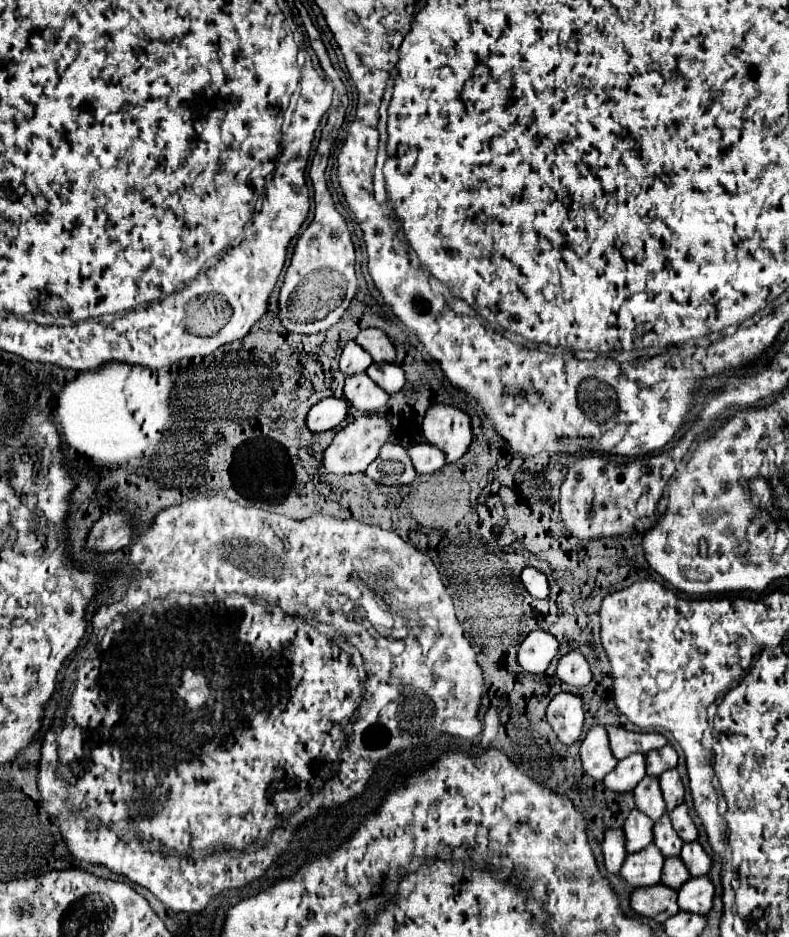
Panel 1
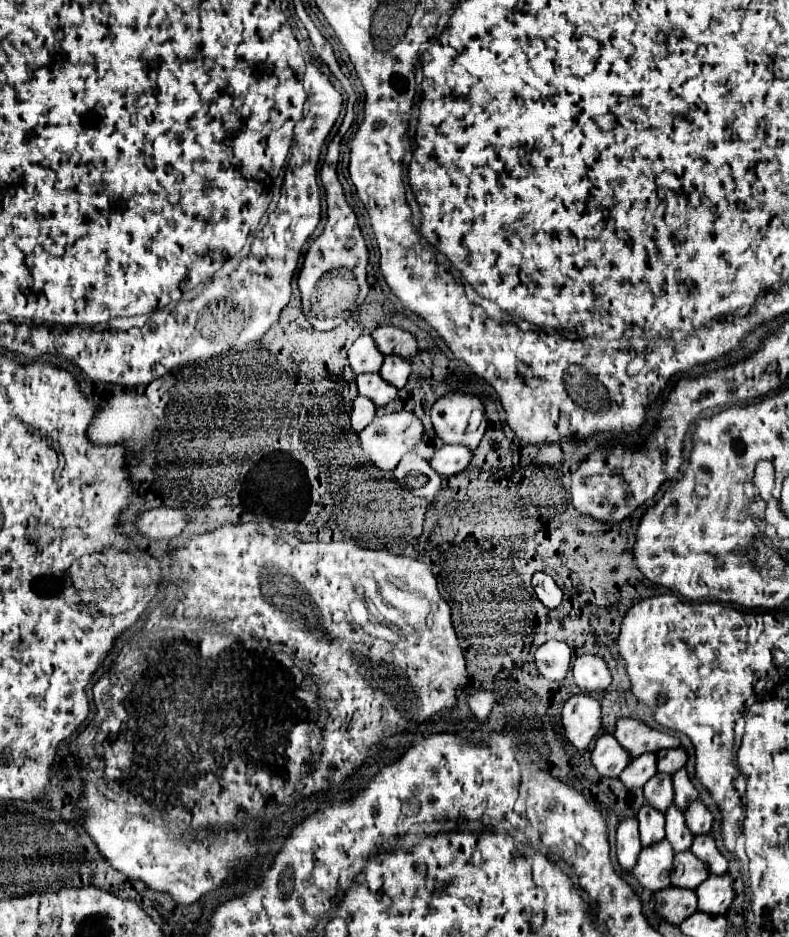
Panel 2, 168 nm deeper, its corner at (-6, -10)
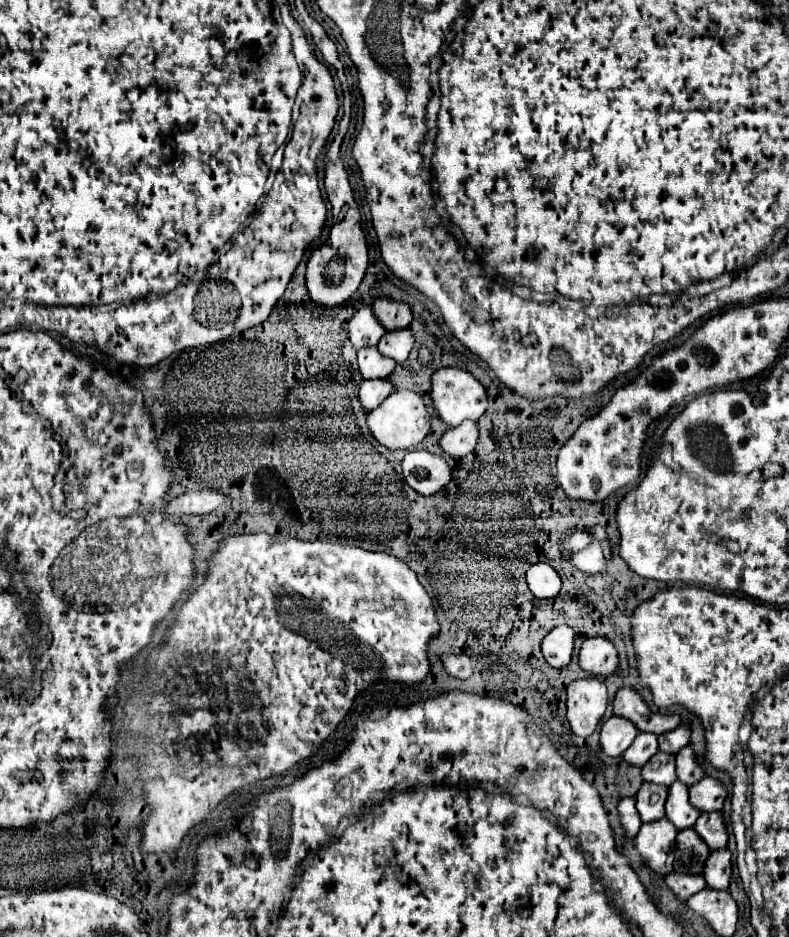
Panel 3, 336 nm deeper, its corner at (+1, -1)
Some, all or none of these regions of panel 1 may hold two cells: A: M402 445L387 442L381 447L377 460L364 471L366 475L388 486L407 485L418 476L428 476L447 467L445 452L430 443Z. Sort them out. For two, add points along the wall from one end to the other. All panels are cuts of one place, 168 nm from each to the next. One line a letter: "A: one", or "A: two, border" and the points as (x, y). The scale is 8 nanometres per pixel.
A: two, border (408, 447), (407, 454), (418, 475)

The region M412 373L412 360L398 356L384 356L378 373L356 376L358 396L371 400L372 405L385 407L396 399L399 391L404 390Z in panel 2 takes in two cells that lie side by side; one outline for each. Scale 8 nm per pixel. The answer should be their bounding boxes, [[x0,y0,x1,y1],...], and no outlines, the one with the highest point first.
[[379,356,412,391],[356,373,399,407]]

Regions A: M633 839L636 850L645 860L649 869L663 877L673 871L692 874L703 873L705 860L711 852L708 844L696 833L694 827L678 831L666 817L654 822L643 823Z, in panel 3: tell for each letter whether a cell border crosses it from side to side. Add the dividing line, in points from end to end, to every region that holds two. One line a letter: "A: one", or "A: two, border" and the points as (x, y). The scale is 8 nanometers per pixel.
A: two, border (678, 831), (675, 838), (674, 862), (672, 864), (674, 870)

